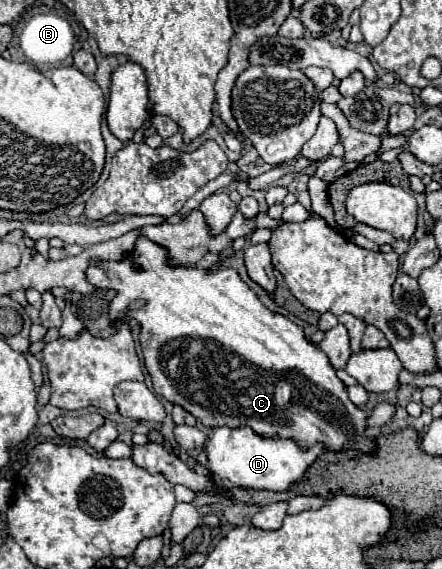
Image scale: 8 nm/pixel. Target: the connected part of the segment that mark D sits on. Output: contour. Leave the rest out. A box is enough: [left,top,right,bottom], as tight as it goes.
[207,427,325,491]

